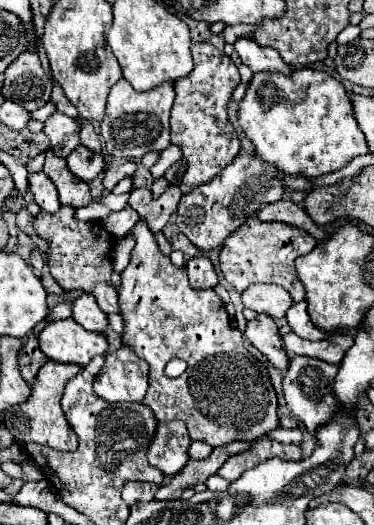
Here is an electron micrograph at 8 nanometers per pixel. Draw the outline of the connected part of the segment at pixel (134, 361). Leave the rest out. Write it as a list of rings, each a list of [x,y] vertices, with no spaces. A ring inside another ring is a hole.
[[[123,345],[121,349],[105,355],[105,365],[93,381],[95,393],[109,401],[141,401],[147,393],[147,375],[149,365],[139,359],[131,347]]]

